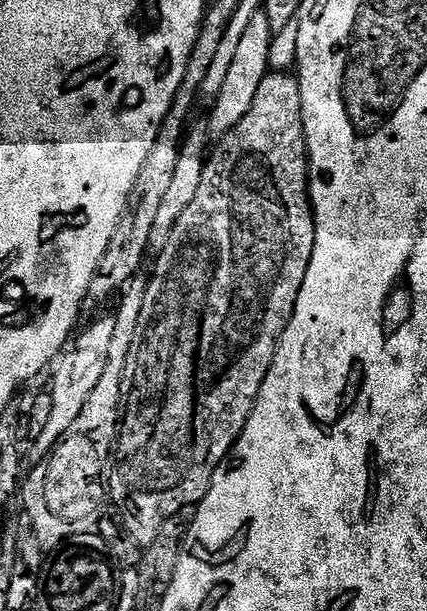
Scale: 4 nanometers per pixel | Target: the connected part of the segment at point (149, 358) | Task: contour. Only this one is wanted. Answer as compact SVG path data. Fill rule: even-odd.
M269 72L258 87L258 93L254 95L250 112L246 112L246 116L238 120L235 128L211 147L198 192L174 224L165 250L155 255L156 271L148 278L146 300L142 304L142 320L138 320L138 332L134 336L134 344L130 344L130 356L124 369L122 421L118 426L118 441L114 446L115 462L110 485L111 501L116 501L115 509L123 518L128 535L139 546L151 544L156 529L168 518L177 517L181 513L179 510L200 503L214 480L214 472L232 453L233 446L250 420L258 392L270 372L280 337L292 319L298 292L302 292L302 280L306 280L306 268L310 268L310 260L314 256L315 239L316 215L312 213L312 199L308 197L308 141L302 116L300 79L288 72Z

